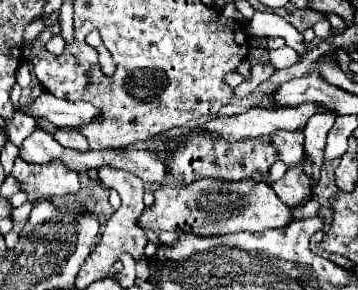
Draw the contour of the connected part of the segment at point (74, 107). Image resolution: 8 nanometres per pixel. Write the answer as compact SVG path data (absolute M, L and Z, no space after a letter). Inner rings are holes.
M42 92L30 106L26 106L22 110L26 114L30 114L32 118L46 118L58 128L64 128L64 126L78 128L78 126L94 120L100 114L88 102L66 102L48 92Z

